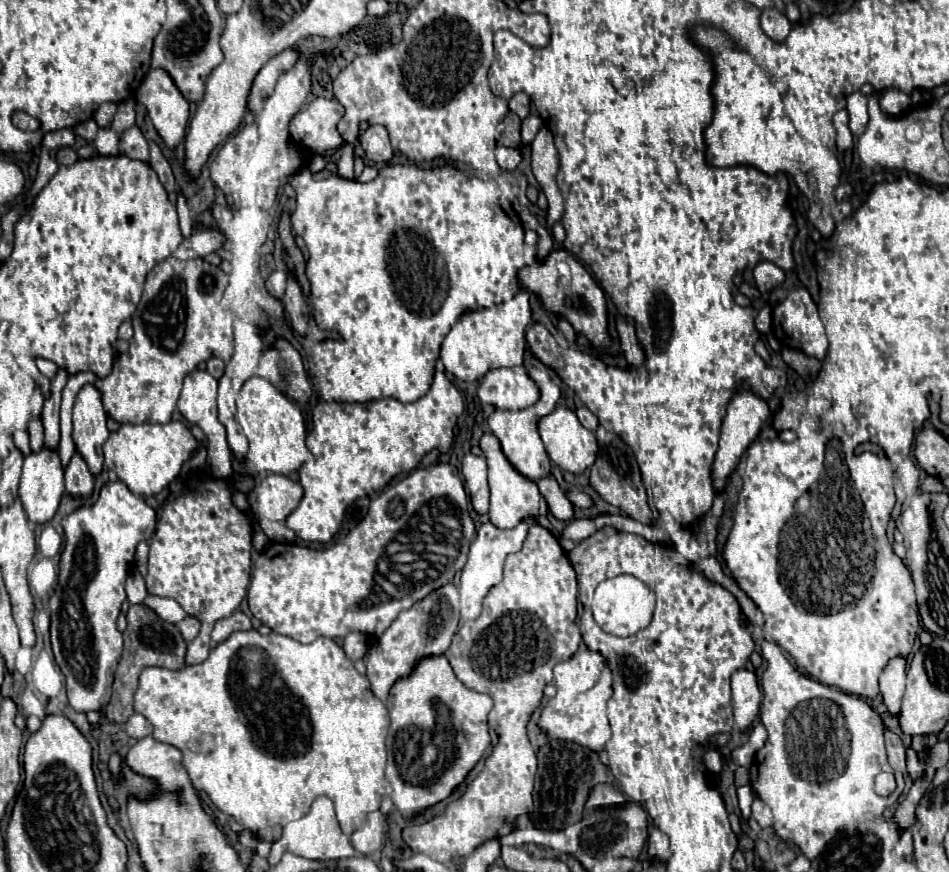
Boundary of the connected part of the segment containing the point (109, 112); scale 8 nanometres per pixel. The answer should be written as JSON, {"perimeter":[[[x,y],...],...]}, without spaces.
{"perimeter":[[[104,102],[94,114],[94,120],[96,120],[98,128],[110,128],[114,112],[116,112],[116,104],[114,102]]]}

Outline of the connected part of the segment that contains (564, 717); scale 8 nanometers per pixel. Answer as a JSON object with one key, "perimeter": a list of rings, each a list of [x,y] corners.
{"perimeter":[[[576,652],[572,658],[554,666],[554,682],[556,696],[548,698],[538,728],[550,738],[574,742],[600,754],[612,736],[606,718],[606,702],[612,696],[612,674],[606,660],[598,652]]]}

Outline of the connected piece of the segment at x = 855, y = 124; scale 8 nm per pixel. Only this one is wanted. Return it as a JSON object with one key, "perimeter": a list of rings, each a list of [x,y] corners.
{"perimeter":[[[854,92],[848,96],[848,126],[854,136],[860,136],[866,130],[868,124],[868,112],[866,112],[866,96],[862,92]]]}

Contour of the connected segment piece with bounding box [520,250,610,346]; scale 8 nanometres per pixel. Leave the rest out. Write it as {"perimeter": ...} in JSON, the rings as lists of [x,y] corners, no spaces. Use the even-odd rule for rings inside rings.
{"perimeter":[[[554,250],[546,262],[536,262],[528,268],[524,268],[520,272],[520,282],[522,288],[534,292],[540,302],[542,308],[548,312],[554,312],[562,318],[566,318],[576,332],[584,334],[592,344],[610,344],[610,336],[608,336],[608,312],[606,312],[606,298],[602,294],[602,290],[596,286],[596,282],[592,280],[592,276],[584,270],[584,266],[580,262],[576,262],[566,250]],[[564,262],[570,268],[570,276],[562,276],[558,270],[558,264]]]}

